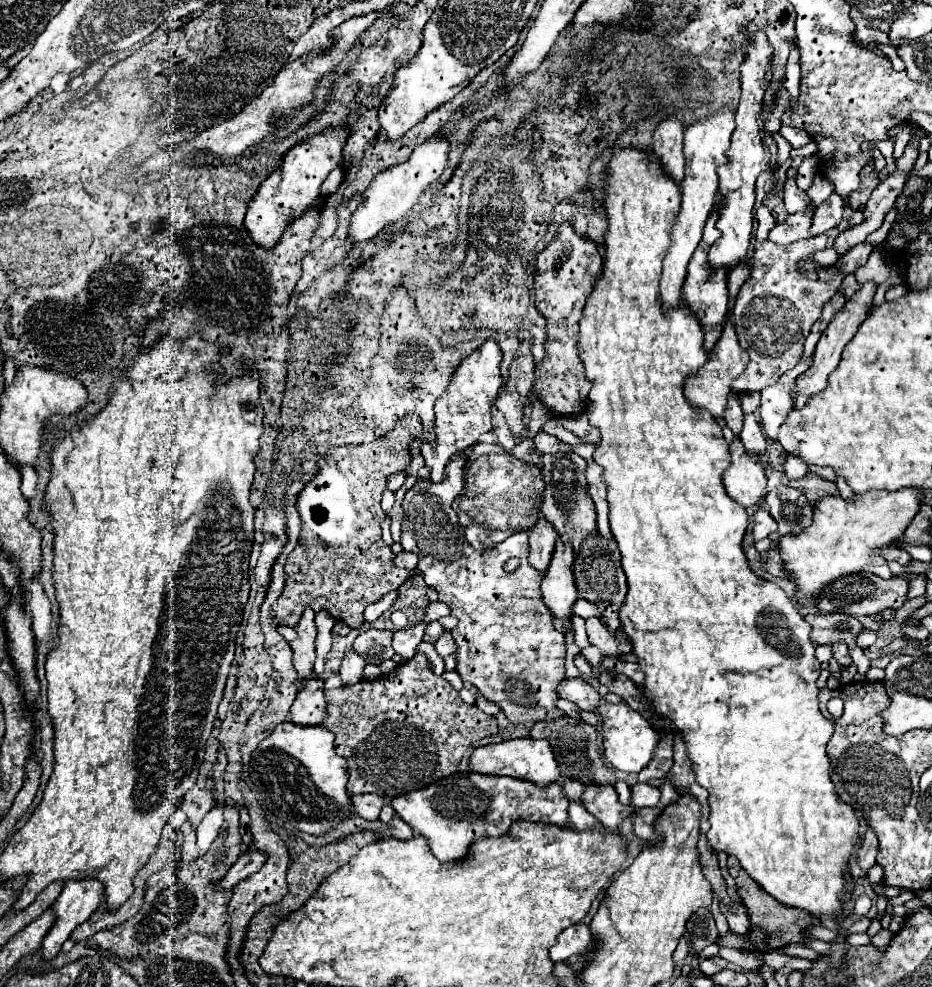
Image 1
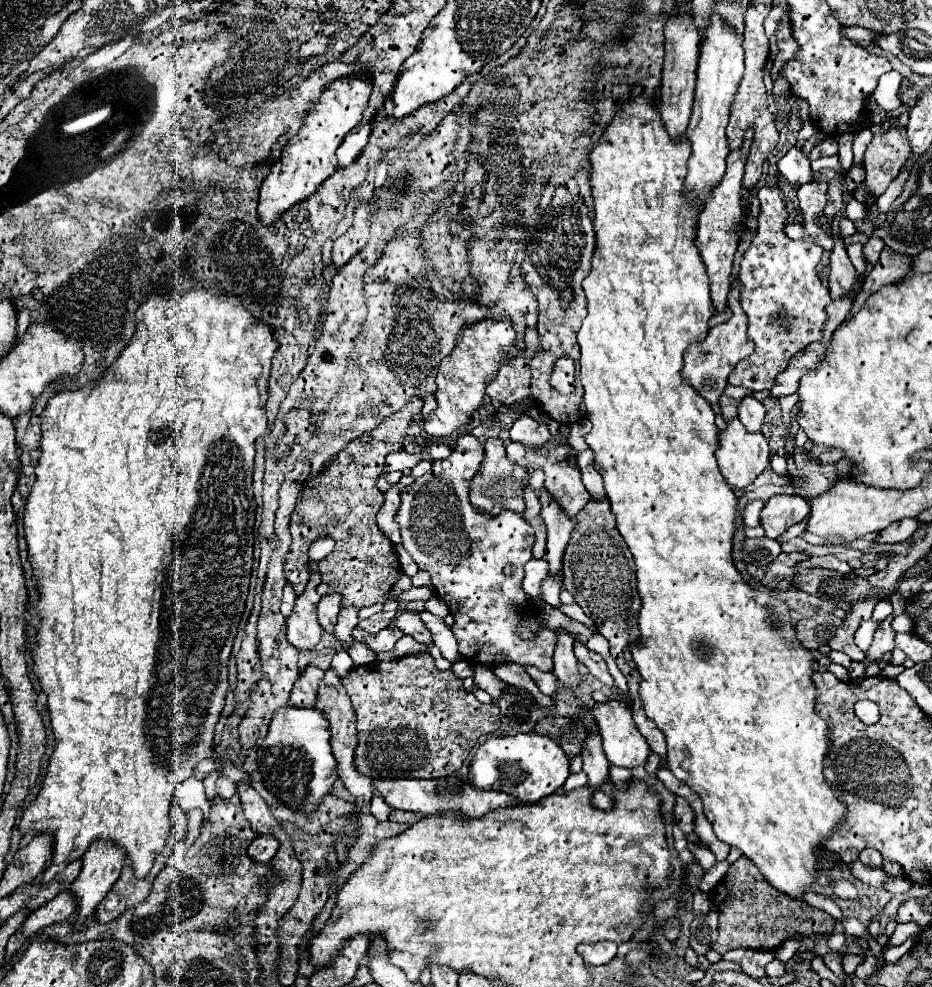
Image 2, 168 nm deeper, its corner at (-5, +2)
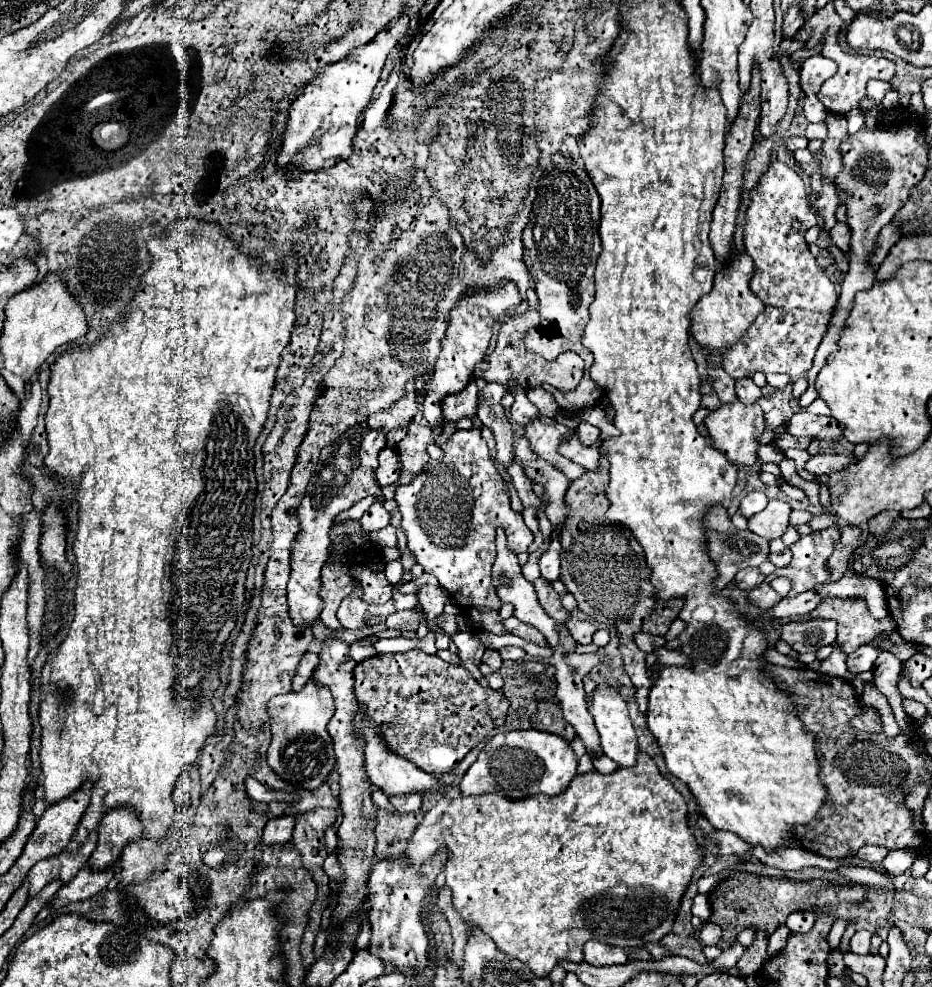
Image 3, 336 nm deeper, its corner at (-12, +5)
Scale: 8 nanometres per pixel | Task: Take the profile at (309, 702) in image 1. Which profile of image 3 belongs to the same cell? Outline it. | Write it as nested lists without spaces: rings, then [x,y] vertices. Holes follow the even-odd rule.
[[[310,651],[304,653],[304,657],[300,659],[300,665],[296,669],[296,677],[292,679],[292,689],[294,691],[298,691],[298,689],[302,689],[306,685],[306,681],[312,677],[316,665],[318,665],[318,655],[310,653]]]

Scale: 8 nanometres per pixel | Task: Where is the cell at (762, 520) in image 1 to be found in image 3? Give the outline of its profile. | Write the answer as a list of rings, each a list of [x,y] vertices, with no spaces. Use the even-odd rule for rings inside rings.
[[[752,491],[740,501],[740,511],[744,517],[752,517],[760,513],[766,507],[766,503],[768,503],[768,497],[762,491]]]

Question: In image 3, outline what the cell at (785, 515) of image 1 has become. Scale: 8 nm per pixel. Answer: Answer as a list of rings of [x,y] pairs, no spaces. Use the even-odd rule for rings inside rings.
[[[772,499],[764,511],[760,511],[756,517],[748,519],[748,529],[752,533],[758,533],[760,537],[764,537],[766,541],[782,537],[788,527],[790,511],[792,509],[788,503],[784,503],[780,499]]]

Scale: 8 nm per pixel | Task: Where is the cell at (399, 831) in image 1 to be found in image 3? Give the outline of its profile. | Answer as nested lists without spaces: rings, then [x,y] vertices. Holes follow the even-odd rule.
[[[420,793],[396,795],[396,797],[390,797],[390,803],[394,805],[394,809],[398,813],[410,813],[410,811],[418,811],[422,807],[422,795]]]

